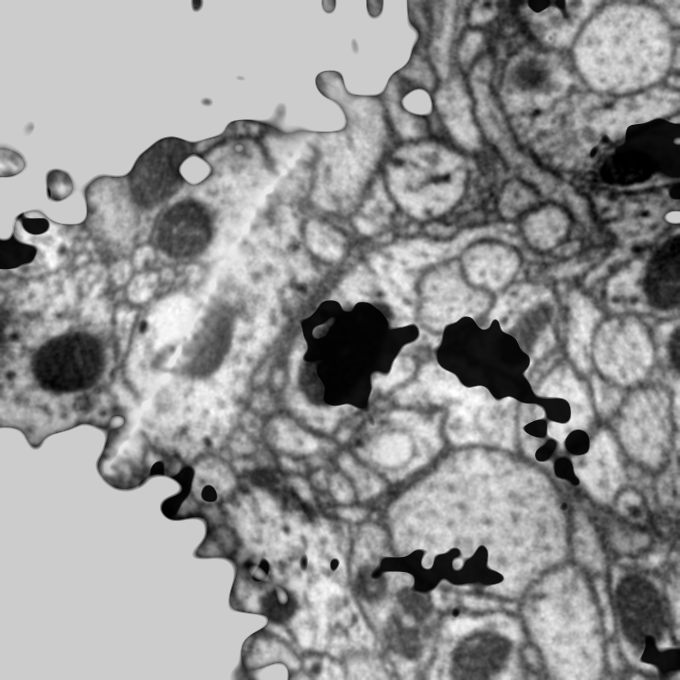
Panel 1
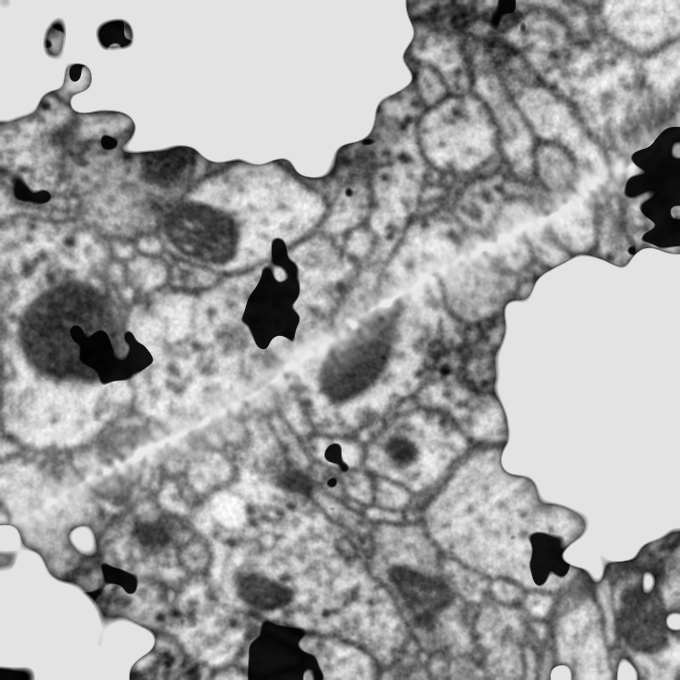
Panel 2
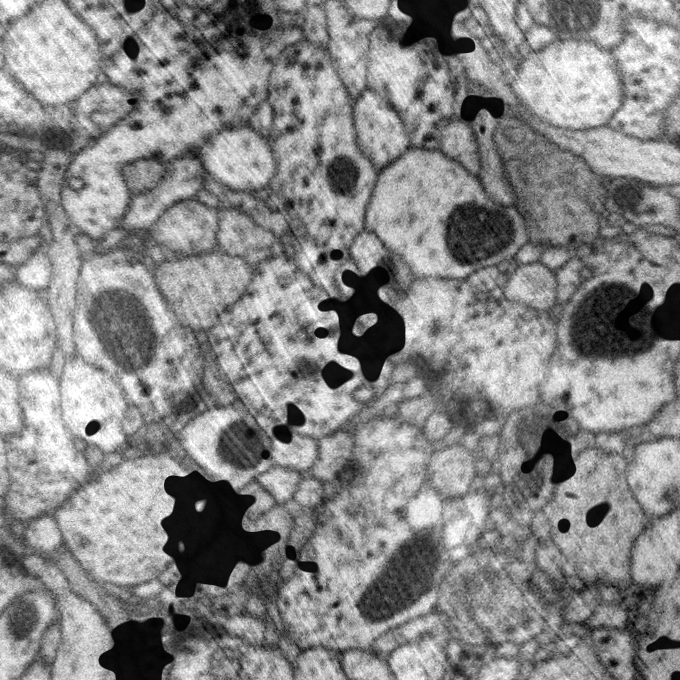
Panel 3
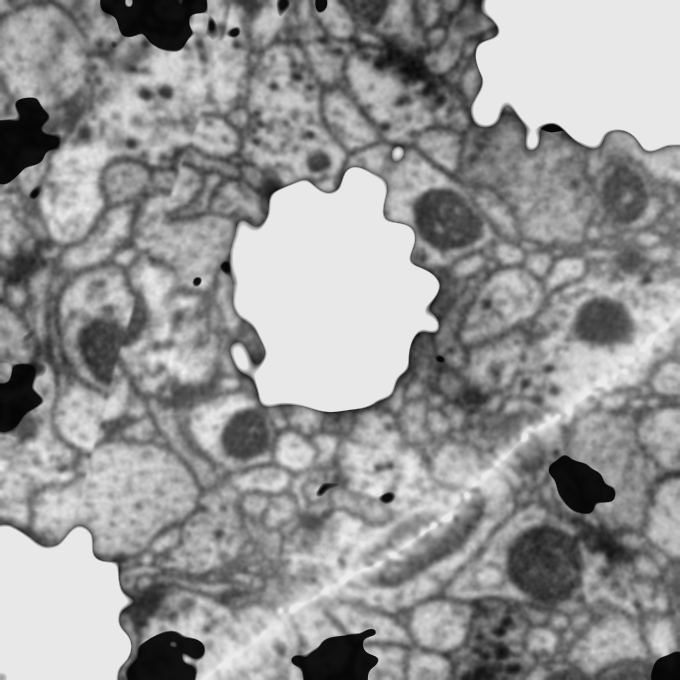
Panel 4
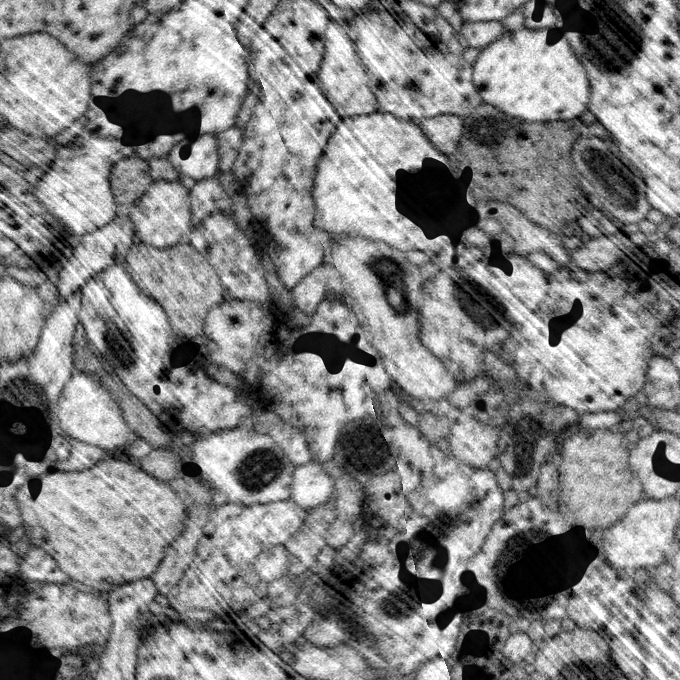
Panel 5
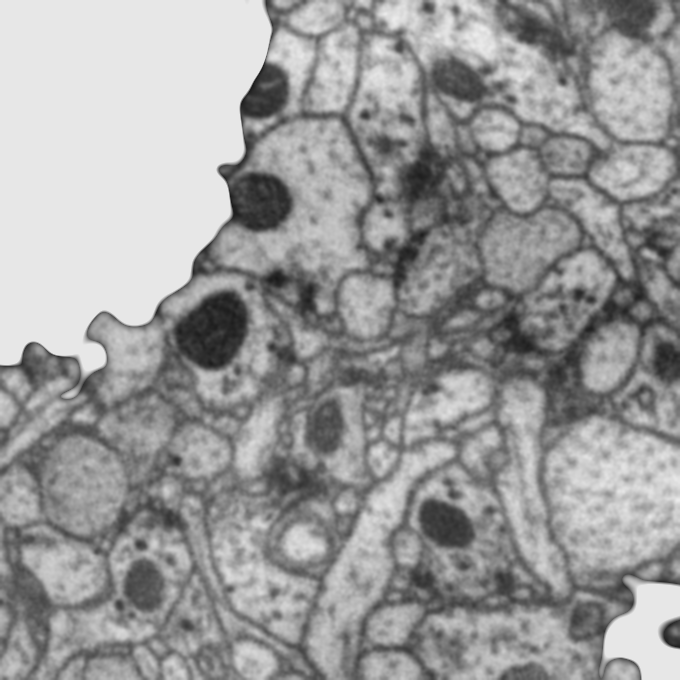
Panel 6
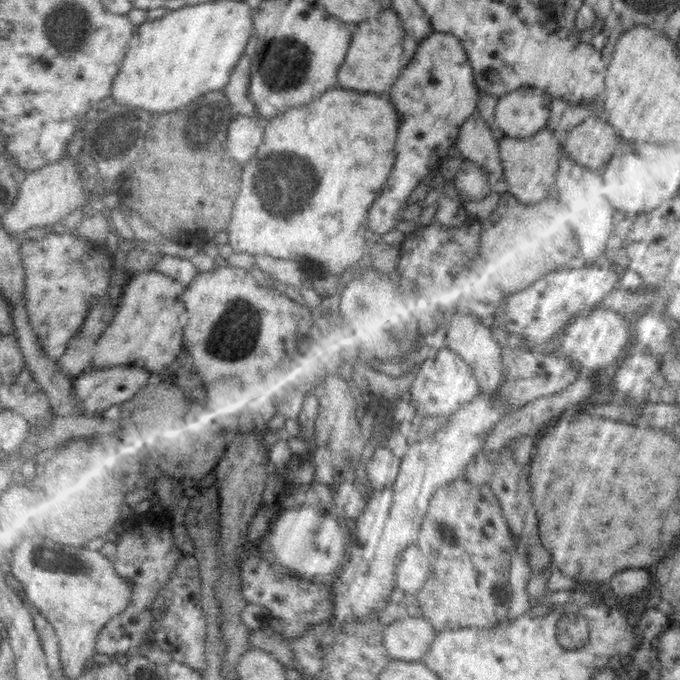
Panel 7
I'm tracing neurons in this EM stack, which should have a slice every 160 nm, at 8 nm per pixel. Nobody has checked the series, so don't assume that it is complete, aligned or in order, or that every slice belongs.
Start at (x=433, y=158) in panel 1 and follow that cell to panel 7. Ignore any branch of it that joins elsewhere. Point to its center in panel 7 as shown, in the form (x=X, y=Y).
(x=524, y=112)

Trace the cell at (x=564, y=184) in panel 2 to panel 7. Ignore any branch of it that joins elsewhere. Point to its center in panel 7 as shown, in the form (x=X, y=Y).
(x=593, y=142)

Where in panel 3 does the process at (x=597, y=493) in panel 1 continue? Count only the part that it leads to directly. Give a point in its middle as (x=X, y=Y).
(x=46, y=468)

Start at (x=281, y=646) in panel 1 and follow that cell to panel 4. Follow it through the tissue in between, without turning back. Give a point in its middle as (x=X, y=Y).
(x=363, y=625)

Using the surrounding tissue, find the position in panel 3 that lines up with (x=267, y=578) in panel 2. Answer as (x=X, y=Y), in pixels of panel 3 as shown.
(x=386, y=592)

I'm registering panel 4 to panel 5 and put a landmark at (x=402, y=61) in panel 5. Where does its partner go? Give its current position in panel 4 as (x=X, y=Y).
(x=388, y=83)

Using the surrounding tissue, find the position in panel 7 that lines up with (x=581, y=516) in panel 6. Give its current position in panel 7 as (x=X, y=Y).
(x=561, y=521)

